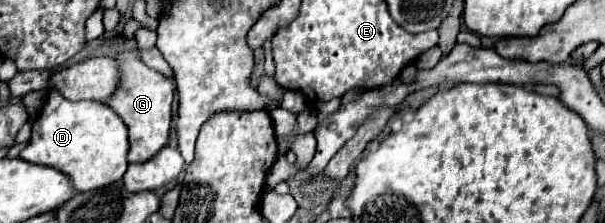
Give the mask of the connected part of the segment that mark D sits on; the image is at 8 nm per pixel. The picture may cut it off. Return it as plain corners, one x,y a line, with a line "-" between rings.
50,90
48,100
32,126
32,140
20,152
26,162
52,166
68,174
78,192
120,182
128,170
128,128
112,108
102,102
70,102

